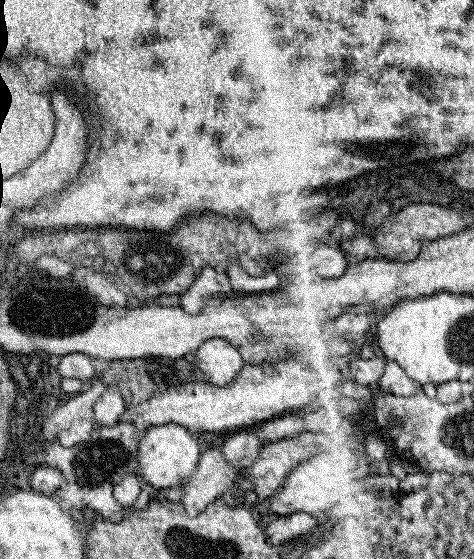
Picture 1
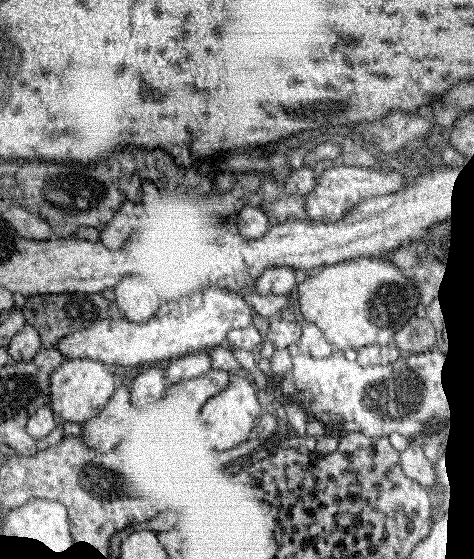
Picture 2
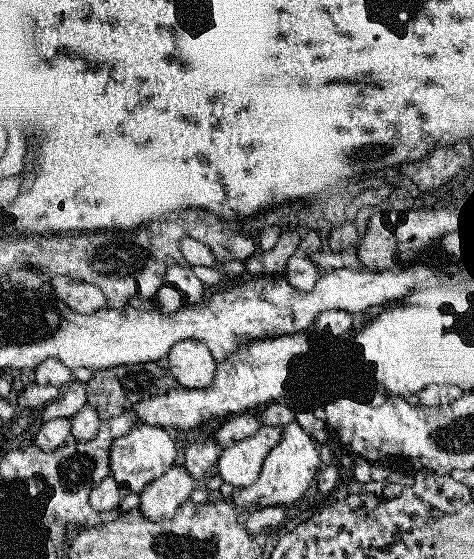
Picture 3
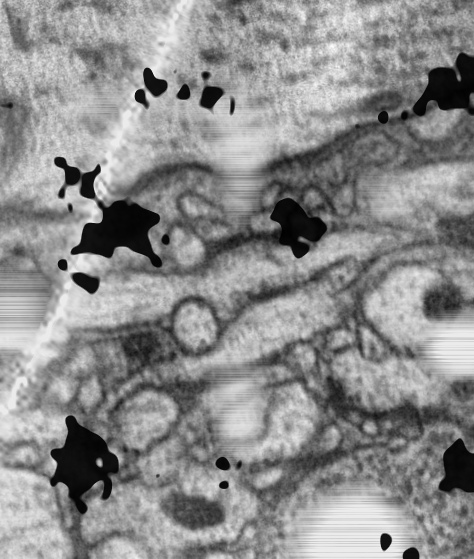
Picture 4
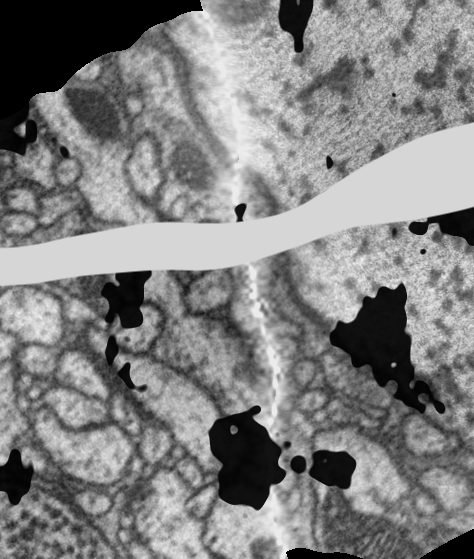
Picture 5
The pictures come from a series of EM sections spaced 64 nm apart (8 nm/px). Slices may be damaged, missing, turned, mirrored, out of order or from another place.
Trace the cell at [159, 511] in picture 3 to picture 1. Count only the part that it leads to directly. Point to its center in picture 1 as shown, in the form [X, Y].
[216, 476]

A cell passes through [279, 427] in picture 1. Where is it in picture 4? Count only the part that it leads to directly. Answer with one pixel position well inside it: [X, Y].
[215, 400]

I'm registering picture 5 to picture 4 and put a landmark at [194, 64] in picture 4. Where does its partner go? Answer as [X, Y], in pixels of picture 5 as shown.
[362, 150]

